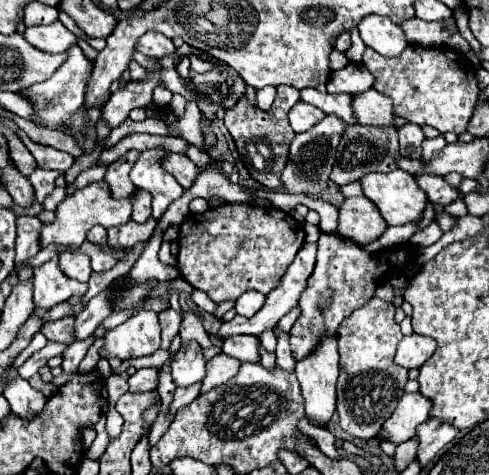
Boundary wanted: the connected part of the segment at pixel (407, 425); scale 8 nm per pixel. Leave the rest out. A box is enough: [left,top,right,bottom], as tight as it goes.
[382,392,430,444]

